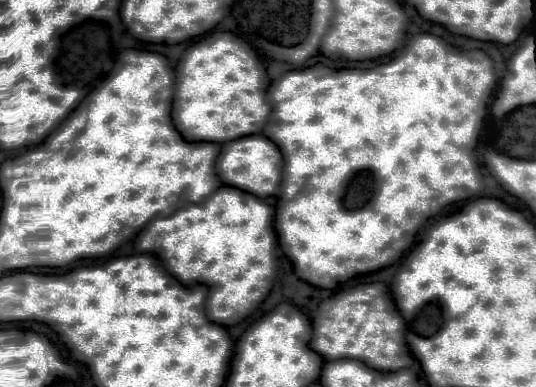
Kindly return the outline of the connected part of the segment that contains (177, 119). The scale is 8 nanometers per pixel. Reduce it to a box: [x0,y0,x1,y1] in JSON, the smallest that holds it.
[172,33,270,143]

